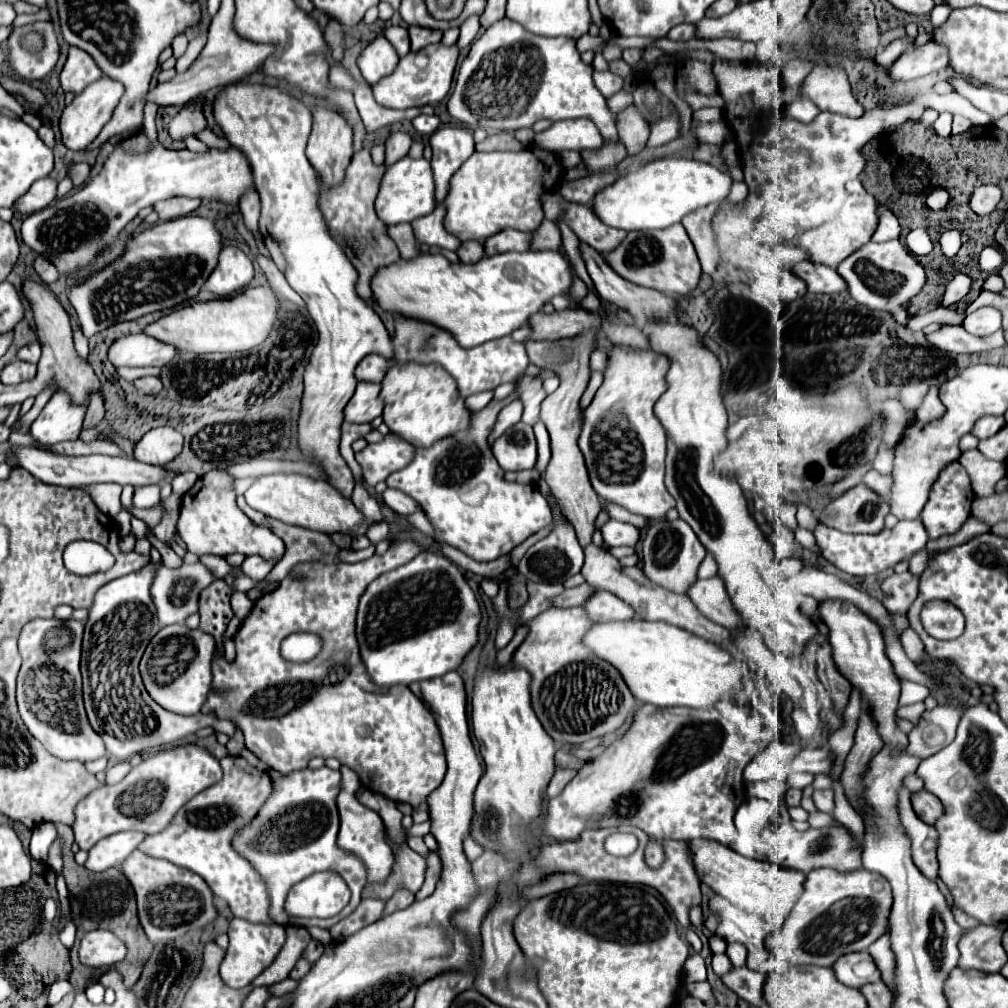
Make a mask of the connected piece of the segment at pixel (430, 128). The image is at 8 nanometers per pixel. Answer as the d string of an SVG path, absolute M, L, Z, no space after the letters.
M419 115L419 117L415 117L413 119L413 127L421 133L421 135L431 135L433 131L437 131L437 127L441 125L441 121L439 121L439 117L435 117L435 115Z

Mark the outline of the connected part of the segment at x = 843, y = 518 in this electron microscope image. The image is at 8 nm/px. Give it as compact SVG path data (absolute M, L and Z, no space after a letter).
M857 485L831 501L819 519L827 527L835 527L843 533L877 535L881 529L885 529L887 515L889 501L867 485Z

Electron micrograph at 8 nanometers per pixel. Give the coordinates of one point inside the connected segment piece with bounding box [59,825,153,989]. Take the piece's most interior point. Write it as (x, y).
(106, 900)

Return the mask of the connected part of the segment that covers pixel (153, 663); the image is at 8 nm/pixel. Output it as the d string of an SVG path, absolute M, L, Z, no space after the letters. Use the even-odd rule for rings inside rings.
M187 625L163 627L149 641L139 665L147 693L167 711L179 715L197 715L211 693L213 655L215 655L215 639L209 633L201 629L189 629ZM185 655L193 657L183 661Z

